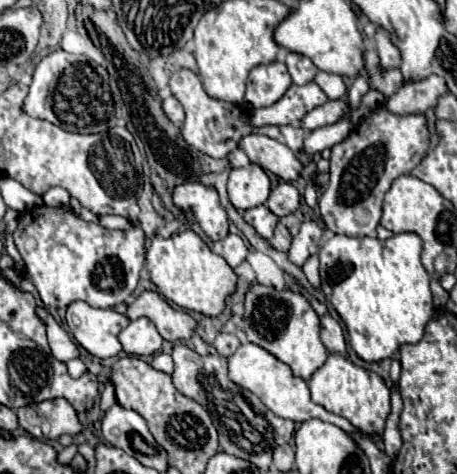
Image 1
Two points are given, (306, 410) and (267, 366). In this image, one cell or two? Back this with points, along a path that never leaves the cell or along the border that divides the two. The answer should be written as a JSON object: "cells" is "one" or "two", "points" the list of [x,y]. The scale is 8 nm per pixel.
{"cells":"one","points":[[277,395]]}

